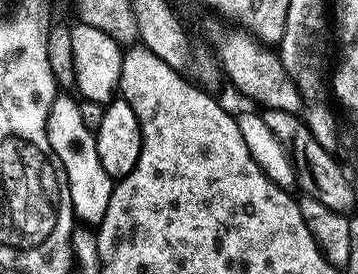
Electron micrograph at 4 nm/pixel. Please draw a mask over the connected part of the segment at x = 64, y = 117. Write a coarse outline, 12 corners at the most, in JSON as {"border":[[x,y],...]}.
{"border":[[57,93],[48,139],[75,221],[99,227],[114,180],[80,102]]}

